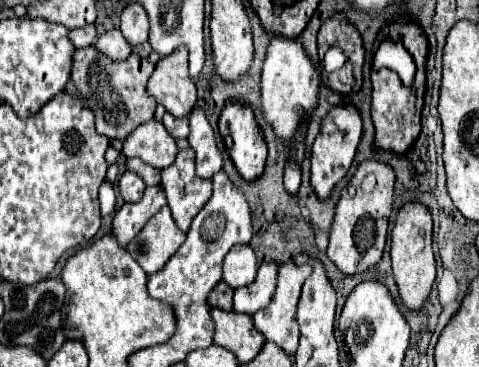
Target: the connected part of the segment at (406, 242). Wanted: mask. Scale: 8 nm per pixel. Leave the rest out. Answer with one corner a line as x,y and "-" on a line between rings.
412,201
400,207
394,219
390,255
392,255
392,271
396,277
402,301
410,309
420,309
426,303
430,287
436,279
436,261
432,251
432,215
424,203

